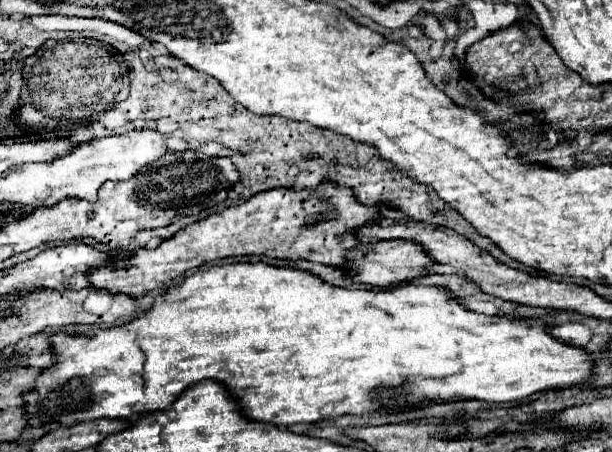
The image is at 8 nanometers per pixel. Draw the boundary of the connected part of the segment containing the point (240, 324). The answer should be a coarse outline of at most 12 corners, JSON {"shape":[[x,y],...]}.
{"shape":[[211,266],[51,336],[29,426],[215,378],[275,426],[593,384],[443,286]]}

